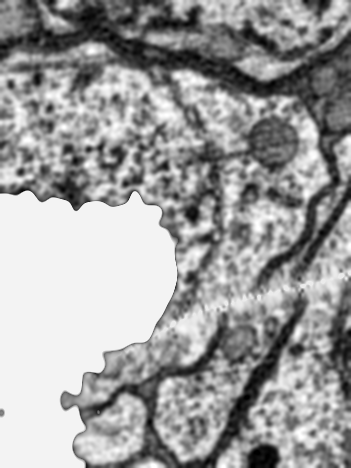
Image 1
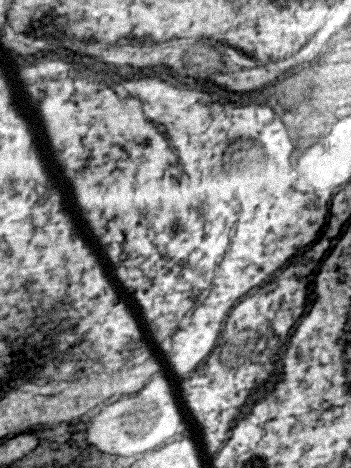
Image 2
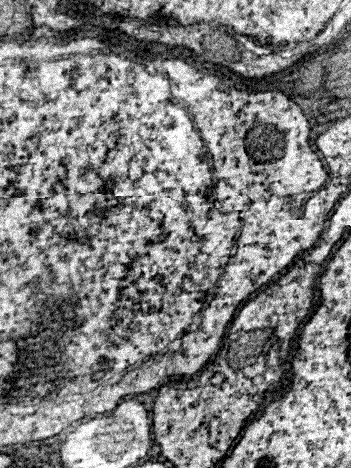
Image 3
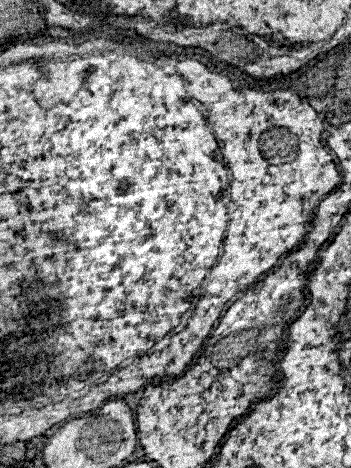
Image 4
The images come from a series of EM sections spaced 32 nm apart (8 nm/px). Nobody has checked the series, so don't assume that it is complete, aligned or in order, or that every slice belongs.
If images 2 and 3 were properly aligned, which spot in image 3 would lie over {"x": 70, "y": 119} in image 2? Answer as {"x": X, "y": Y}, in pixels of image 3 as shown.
{"x": 103, "y": 96}

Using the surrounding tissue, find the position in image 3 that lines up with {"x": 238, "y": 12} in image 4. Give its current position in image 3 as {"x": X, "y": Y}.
{"x": 224, "y": 12}

